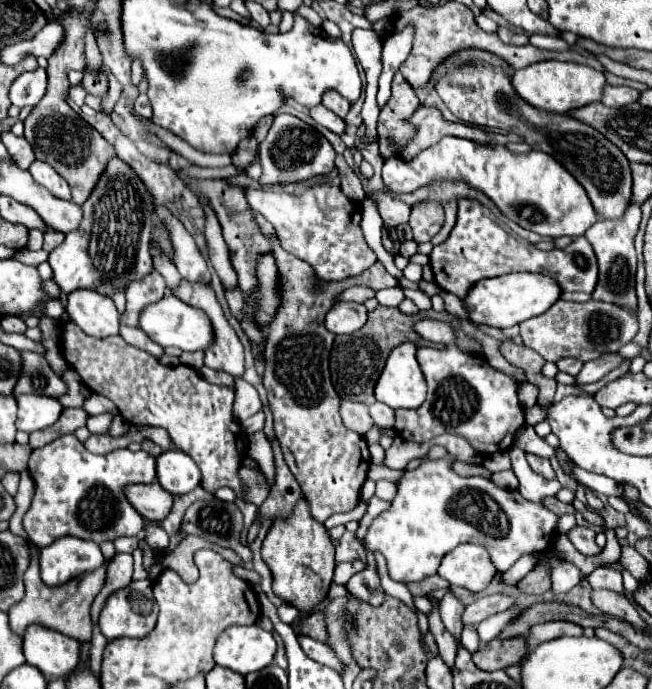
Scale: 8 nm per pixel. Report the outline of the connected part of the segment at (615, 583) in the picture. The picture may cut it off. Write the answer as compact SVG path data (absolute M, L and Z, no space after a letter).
M597 569L597 571L593 571L587 579L589 579L589 583L591 583L593 589L609 589L609 591L615 591L615 593L625 595L623 579L621 579L621 575L615 573L615 571Z

